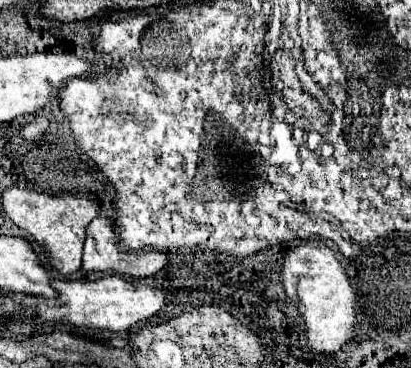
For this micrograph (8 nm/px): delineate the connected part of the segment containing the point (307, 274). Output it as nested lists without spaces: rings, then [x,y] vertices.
[[[310,240],[302,242],[298,248],[294,248],[282,262],[282,284],[288,298],[294,298],[298,304],[298,312],[302,316],[304,334],[308,340],[308,348],[314,352],[338,352],[344,342],[348,342],[354,336],[354,324],[356,324],[356,296],[354,288],[348,280],[344,264],[338,262],[334,252],[322,242],[322,240]]]

